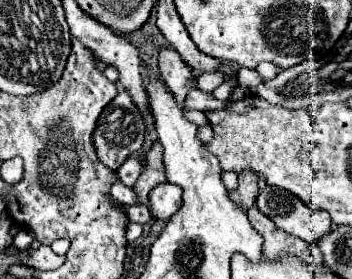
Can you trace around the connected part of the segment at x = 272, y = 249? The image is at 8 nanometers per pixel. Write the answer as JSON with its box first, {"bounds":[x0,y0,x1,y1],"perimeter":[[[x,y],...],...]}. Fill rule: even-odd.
{"bounds":[245,205,309,259],"perimeter":[[[255,205],[245,209],[251,225],[263,235],[265,243],[263,243],[263,255],[269,259],[275,259],[279,253],[289,253],[289,255],[299,255],[301,259],[309,257],[309,243],[305,243],[303,239],[297,239],[285,231],[279,231],[275,227],[275,223],[265,217]]]}

